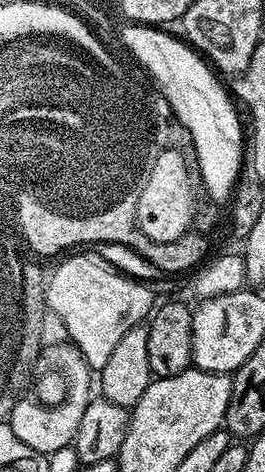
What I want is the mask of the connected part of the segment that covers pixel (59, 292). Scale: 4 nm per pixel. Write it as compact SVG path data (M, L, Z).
M75 251L64 256L55 270L50 270L45 285L46 308L61 315L70 344L76 345L92 371L105 367L117 342L134 325L143 325L156 308L155 293L147 285L126 277L115 265L110 265L99 251Z

